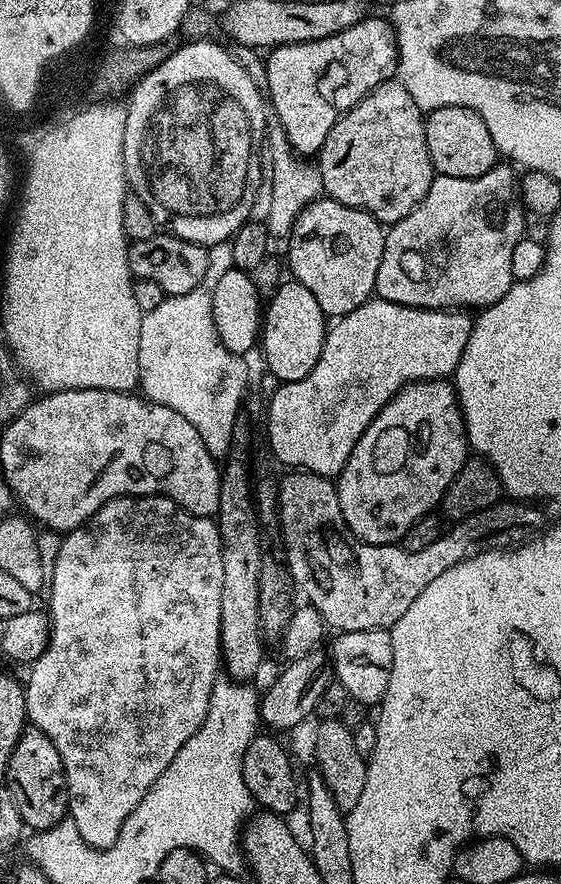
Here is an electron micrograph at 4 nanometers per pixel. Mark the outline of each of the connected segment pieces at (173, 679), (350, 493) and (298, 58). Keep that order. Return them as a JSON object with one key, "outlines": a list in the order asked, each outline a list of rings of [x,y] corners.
{"outlines":[[[[163,494],[154,496],[119,496],[110,502],[106,502],[82,527],[75,528],[74,531],[67,533],[67,535],[61,539],[60,549],[54,562],[54,570],[50,577],[50,583],[46,588],[46,593],[47,592],[48,605],[46,605],[46,611],[48,617],[52,620],[50,642],[46,646],[42,658],[35,660],[27,669],[28,680],[26,679],[26,683],[24,684],[24,701],[26,702],[26,710],[28,711],[26,720],[31,727],[42,730],[42,734],[46,734],[46,738],[50,738],[50,742],[54,742],[54,750],[58,750],[58,758],[62,758],[64,777],[66,778],[66,786],[68,787],[67,815],[74,822],[78,834],[80,834],[84,841],[92,848],[109,848],[118,838],[120,827],[124,825],[126,818],[128,818],[134,810],[134,806],[138,806],[138,802],[142,802],[142,798],[146,798],[146,790],[150,790],[150,786],[154,786],[154,782],[158,782],[158,774],[162,774],[162,770],[166,770],[166,766],[170,766],[170,762],[174,762],[174,754],[178,754],[178,750],[182,750],[182,746],[186,746],[186,742],[190,742],[190,738],[202,726],[202,722],[206,718],[206,710],[210,706],[210,694],[214,690],[218,679],[218,673],[216,673],[216,671],[221,671],[222,668],[222,653],[220,651],[222,542],[220,541],[220,531],[218,530],[215,519],[190,514],[186,509],[179,508],[173,500],[169,500],[168,497]]],[[[447,379],[422,380],[405,384],[400,391],[366,426],[366,434],[358,438],[358,446],[350,454],[344,469],[335,481],[336,493],[342,506],[344,522],[359,540],[367,544],[394,544],[403,541],[404,535],[432,508],[443,501],[458,470],[470,458],[468,435],[464,429],[464,415],[456,389]]],[[[369,14],[350,26],[350,30],[342,30],[342,34],[330,34],[330,38],[284,44],[280,48],[271,49],[264,64],[269,82],[266,96],[271,111],[272,108],[276,111],[275,119],[286,132],[293,151],[301,157],[312,158],[319,153],[326,142],[326,134],[330,134],[344,113],[349,112],[362,98],[369,96],[380,84],[396,76],[396,29],[387,19],[379,20],[375,14]]]]}

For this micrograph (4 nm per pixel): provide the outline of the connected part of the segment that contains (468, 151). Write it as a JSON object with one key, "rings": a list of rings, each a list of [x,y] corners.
{"rings":[[[442,106],[427,113],[424,129],[426,130],[426,150],[430,154],[433,169],[439,175],[450,178],[478,178],[486,174],[498,163],[498,153],[486,122],[474,114],[474,110],[462,106]]]}

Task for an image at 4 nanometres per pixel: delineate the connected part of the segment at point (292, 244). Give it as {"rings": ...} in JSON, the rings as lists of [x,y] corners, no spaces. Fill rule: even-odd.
{"rings":[[[331,198],[310,201],[293,222],[286,240],[291,279],[314,294],[325,317],[339,318],[358,310],[358,306],[373,299],[385,231],[385,225],[368,212]]]}

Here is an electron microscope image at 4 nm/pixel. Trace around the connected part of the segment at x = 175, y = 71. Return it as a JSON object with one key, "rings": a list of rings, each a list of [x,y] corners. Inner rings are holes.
{"rings":[[[204,38],[193,39],[196,40],[193,44],[184,44],[177,52],[169,51],[159,66],[135,81],[136,89],[133,90],[132,97],[126,100],[128,113],[124,135],[124,179],[131,195],[142,198],[142,202],[146,202],[146,210],[154,214],[157,225],[165,233],[189,240],[192,244],[211,246],[223,240],[231,240],[233,234],[248,223],[252,215],[254,194],[258,194],[260,181],[260,154],[266,144],[265,131],[269,126],[270,118],[269,115],[267,117],[264,114],[264,108],[266,112],[265,93],[258,86],[254,86],[253,80],[249,79],[242,66],[233,63],[225,45],[211,44],[208,40],[200,39]]]}

